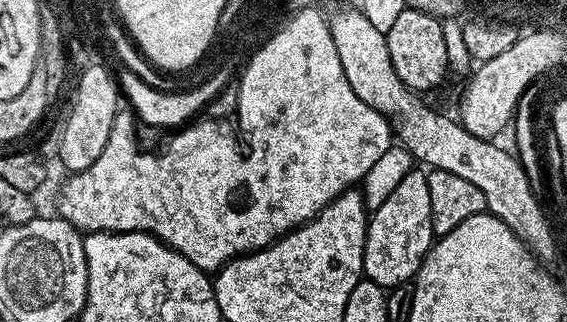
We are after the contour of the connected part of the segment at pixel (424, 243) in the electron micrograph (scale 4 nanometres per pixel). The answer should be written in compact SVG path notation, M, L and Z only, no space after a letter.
M412 167L404 179L400 179L399 185L380 203L380 207L369 214L366 227L366 242L364 243L364 259L362 271L367 281L374 281L383 289L389 291L398 285L413 282L418 274L418 268L422 265L430 246L434 244L434 228L432 227L432 199L428 199L428 179L421 168Z

